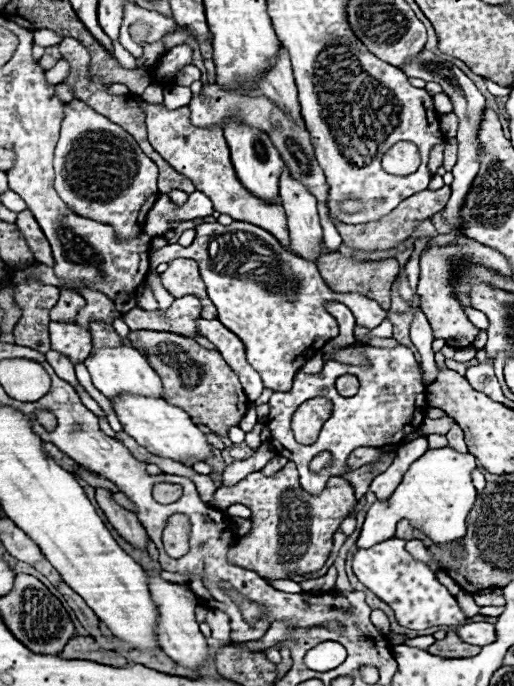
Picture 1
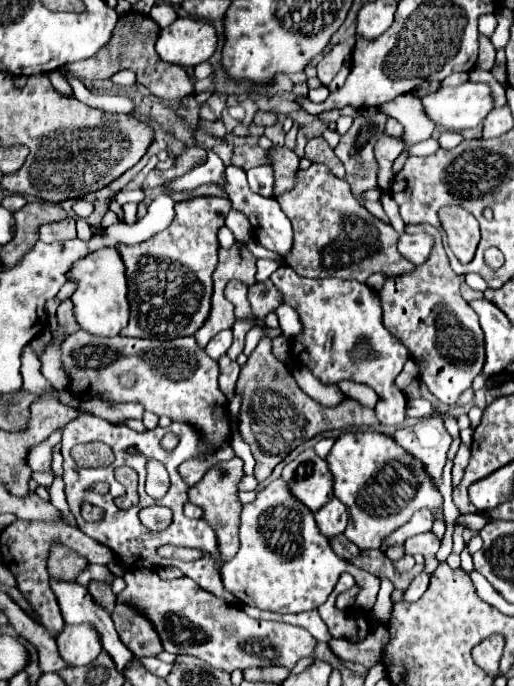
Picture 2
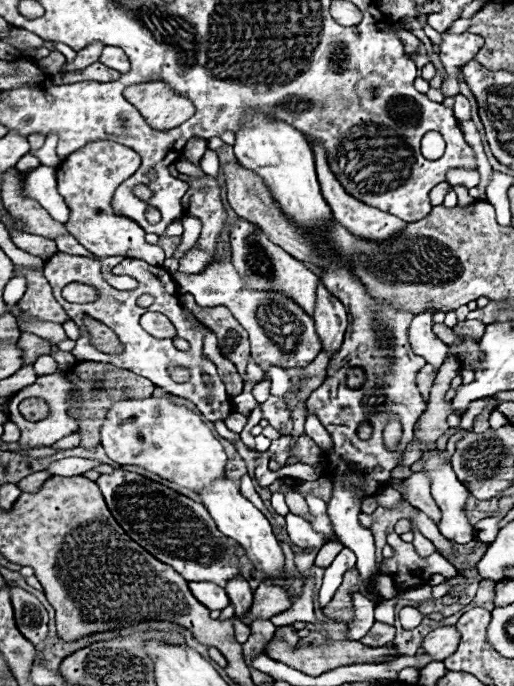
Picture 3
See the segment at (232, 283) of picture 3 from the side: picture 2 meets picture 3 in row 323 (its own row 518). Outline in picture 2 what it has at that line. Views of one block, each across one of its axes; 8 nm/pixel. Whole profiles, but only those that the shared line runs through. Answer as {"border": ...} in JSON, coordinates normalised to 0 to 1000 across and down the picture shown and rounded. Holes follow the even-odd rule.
{"border":[[[541,697],[529,706],[521,706],[514,714],[506,714],[498,720],[498,729],[486,735],[471,738],[471,749],[467,749],[467,802],[463,808],[432,825],[432,851],[436,857],[467,878],[467,880],[482,880],[482,883],[502,883],[510,889],[533,889],[533,892],[588,892],[588,889],[607,889],[619,886],[638,866],[650,860],[654,845],[665,834],[677,834],[693,843],[693,851],[700,854],[700,863],[693,866],[693,889],[724,889],[728,878],[732,878],[732,866],[739,857],[739,843],[732,843],[728,837],[673,819],[661,816],[646,799],[642,790],[623,781],[623,773],[615,770],[611,752],[607,746],[599,746],[599,741],[591,741],[591,735],[576,735],[576,729],[568,729],[568,723],[560,723],[560,714],[553,711],[553,703]]]}

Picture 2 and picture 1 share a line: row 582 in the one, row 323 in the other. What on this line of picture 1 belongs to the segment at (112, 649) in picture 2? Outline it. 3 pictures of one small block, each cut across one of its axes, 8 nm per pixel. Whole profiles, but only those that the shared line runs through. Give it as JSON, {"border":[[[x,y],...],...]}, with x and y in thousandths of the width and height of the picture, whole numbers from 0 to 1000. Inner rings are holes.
{"border":[[[97,469],[101,510],[132,519],[144,531],[163,528],[179,510],[179,487],[148,469]]]}

